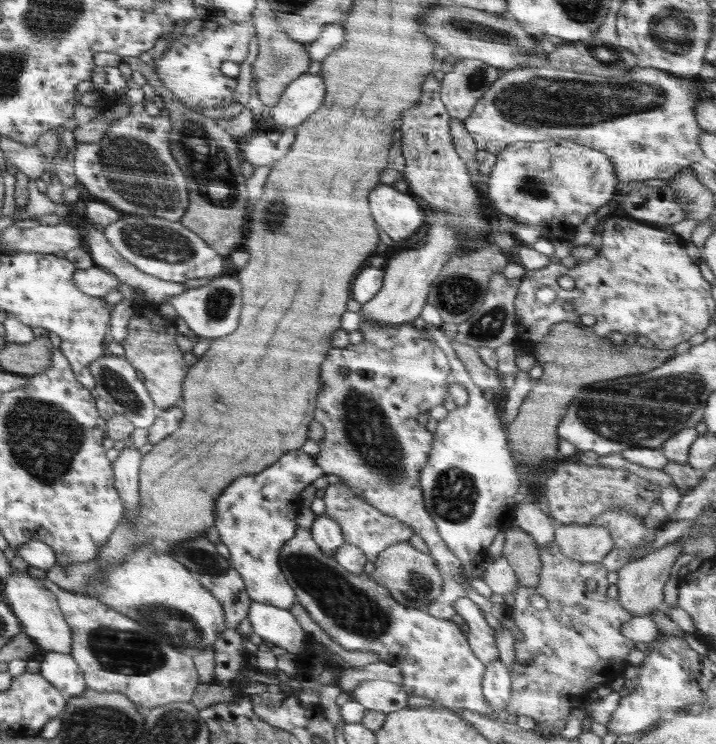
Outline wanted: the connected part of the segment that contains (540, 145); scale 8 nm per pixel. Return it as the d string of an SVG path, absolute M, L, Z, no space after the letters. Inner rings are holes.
M558 138L557 140L543 140L542 142L515 142L507 146L502 152L497 154L496 164L493 166L492 172L490 173L489 179L487 180L488 186L488 198L494 208L500 212L500 214L505 214L514 220L517 220L520 224L528 224L530 226L542 226L546 228L546 236L560 236L560 240L568 240L574 235L574 228L580 226L584 222L586 216L596 212L598 208L608 205L611 203L612 198L616 194L616 190L619 188L619 182L617 181L615 170L613 167L613 162L606 156L603 152L599 150L594 150L593 148L588 148L583 144L577 144L571 140L562 140Z

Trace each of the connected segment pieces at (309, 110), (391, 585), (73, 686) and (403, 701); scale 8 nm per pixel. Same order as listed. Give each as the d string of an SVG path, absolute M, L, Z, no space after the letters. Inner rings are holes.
M304 73L287 86L273 107L266 108L259 99L255 78L253 78L251 96L245 106L256 119L269 115L275 122L276 129L294 129L320 108L324 100L324 92L326 92L326 86L319 73Z
M408 542L394 544L383 550L374 562L371 577L383 586L400 604L406 608L417 608L424 611L441 595L443 581L438 573L435 560L431 555L413 548Z
M46 652L40 663L40 676L59 688L67 698L81 695L87 689L83 672L71 655Z
M384 680L363 681L353 693L367 710L386 714L406 708L409 697L401 684Z

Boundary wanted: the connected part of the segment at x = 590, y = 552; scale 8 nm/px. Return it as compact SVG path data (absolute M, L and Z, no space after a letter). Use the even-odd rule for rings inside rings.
M555 525L555 542L564 556L581 563L595 563L614 549L610 532L602 526Z

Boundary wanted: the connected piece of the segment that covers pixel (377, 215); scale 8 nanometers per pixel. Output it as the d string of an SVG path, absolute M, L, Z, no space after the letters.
M380 184L370 192L370 210L376 224L398 243L410 238L425 222L411 193L403 194L392 185Z

